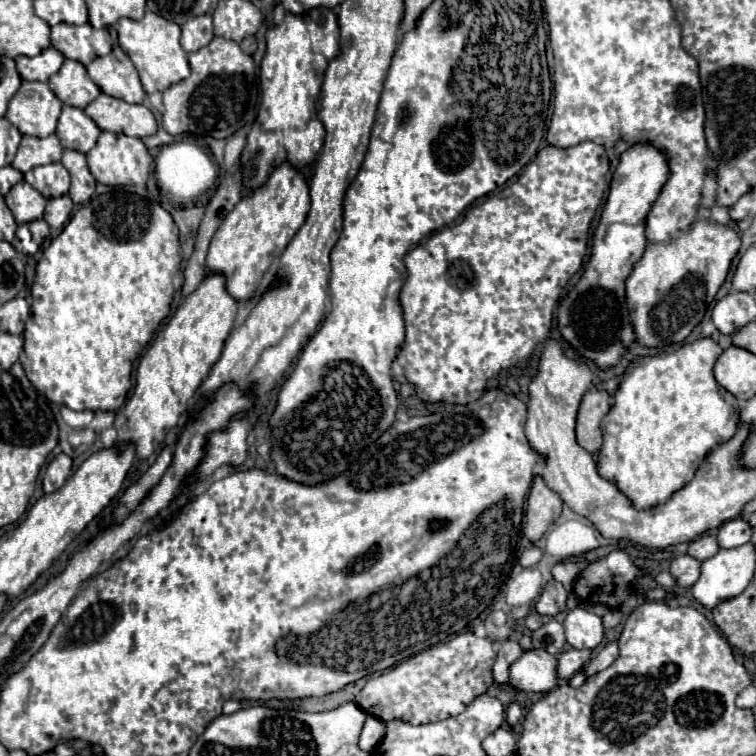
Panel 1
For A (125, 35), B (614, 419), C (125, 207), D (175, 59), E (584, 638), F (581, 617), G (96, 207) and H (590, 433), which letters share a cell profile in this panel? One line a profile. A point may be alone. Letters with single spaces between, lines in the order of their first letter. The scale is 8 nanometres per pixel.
A D
B
C G
E F
H

